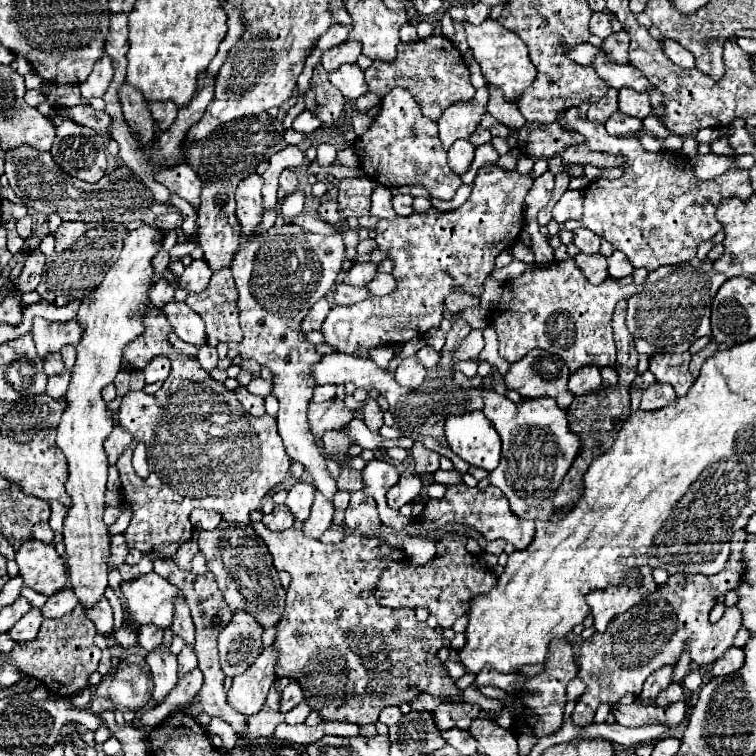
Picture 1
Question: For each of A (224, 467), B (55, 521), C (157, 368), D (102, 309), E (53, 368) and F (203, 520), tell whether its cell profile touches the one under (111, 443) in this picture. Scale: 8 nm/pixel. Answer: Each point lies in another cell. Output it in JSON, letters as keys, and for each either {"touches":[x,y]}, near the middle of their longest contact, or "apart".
{"A":{"touches":[132,439]},"B":"apart","C":"apart","D":{"touches":[103,444]},"E":"apart","F":"apart"}

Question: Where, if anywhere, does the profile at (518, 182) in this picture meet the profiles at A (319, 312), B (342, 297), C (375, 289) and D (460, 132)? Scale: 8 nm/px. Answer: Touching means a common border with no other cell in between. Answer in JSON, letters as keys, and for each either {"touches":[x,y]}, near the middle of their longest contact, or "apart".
{"A":{"touches":[325,318]},"B":{"touches":[353,303]},"C":{"touches":[388,293]},"D":"apart"}

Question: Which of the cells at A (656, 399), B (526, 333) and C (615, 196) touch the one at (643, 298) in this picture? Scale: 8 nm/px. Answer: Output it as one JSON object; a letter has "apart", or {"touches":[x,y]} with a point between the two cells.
{"A":"apart","B":{"touches":[634,293]},"C":{"touches":[672,264]}}

